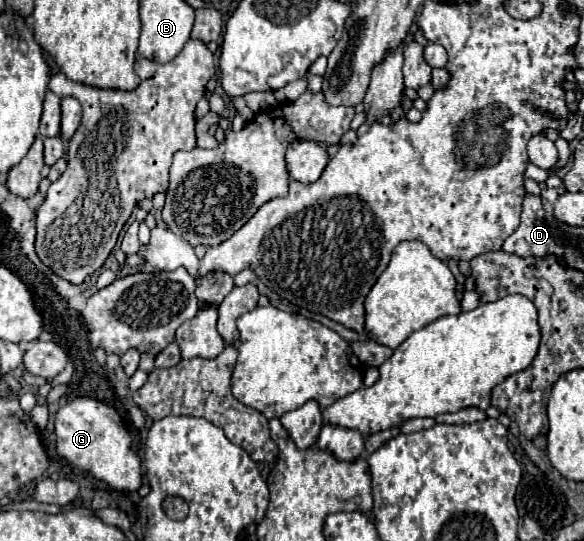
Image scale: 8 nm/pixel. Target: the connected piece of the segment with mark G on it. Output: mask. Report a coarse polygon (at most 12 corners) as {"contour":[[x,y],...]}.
{"contour":[[77,396],[55,414],[57,452],[115,490],[141,486],[119,412]]}

